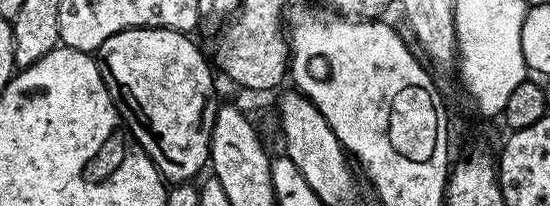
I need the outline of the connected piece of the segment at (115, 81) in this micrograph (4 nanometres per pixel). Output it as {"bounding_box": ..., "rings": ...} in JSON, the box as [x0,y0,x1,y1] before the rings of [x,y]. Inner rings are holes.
{"bounding_box":[94,28,218,182],"rings":[[[131,28],[106,38],[94,53],[94,59],[100,65],[102,82],[106,82],[106,90],[118,114],[168,182],[191,181],[196,178],[192,176],[198,175],[203,168],[205,171],[210,164],[210,138],[218,107],[216,84],[212,81],[214,68],[192,38],[172,28]]]}

